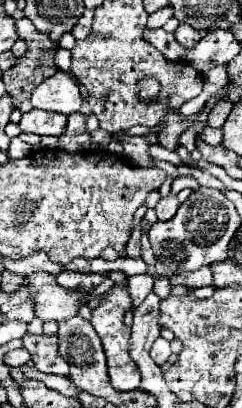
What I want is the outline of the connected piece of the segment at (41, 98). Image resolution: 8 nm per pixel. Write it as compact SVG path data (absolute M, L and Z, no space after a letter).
M55 72L51 78L41 82L31 94L33 108L53 110L53 112L79 112L81 94L77 80L67 72Z

